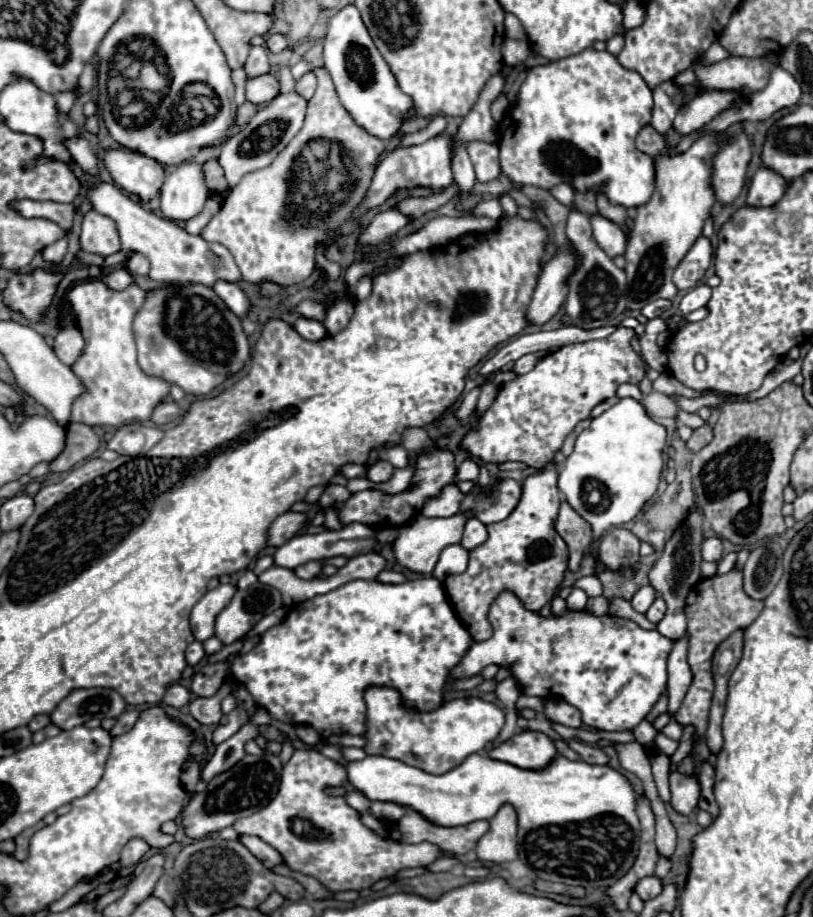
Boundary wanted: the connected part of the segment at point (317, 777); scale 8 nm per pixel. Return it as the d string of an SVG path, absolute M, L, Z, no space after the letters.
M296 749L292 759L284 765L282 779L280 779L280 789L276 797L268 803L268 807L256 811L250 817L238 819L234 823L234 829L238 835L256 835L268 845L272 845L280 855L284 857L284 863L300 873L316 877L326 889L338 893L338 891L360 891L372 887L376 881L386 879L390 875L396 875L402 869L412 869L412 867L426 867L434 859L440 857L440 851L432 843L418 843L418 845L406 845L406 843L396 843L396 841L384 841L376 833L372 833L358 817L356 809L346 805L344 797L328 797L324 793L326 785L342 785L346 781L346 771L340 767L340 763L320 755L318 751L306 751L306 749Z

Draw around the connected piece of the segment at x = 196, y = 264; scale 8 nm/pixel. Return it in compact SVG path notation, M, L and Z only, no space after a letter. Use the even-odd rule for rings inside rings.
M82 179L82 187L86 189L86 197L92 205L94 211L114 219L120 239L122 239L122 249L124 249L124 235L126 235L126 245L136 245L136 249L126 249L126 251L136 251L148 255L152 267L150 267L150 277L162 283L172 283L172 285L184 285L184 283L202 283L212 287L216 279L224 281L240 281L240 269L236 269L236 261L232 253L220 245L220 243L210 243L204 241L200 235L190 235L170 219L158 217L152 211L144 209L140 203L132 201L124 191L120 191L112 183L102 183L94 179ZM124 231L124 235L122 235Z

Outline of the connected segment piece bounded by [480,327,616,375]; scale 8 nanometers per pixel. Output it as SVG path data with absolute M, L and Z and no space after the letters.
M564 327L558 331L536 331L536 333L524 333L514 337L512 341L504 343L482 367L482 375L490 375L494 371L500 371L504 365L520 359L526 353L534 351L548 351L552 347L562 347L568 343L578 343L578 341L588 341L588 339L602 339L616 331L616 327L602 327L602 329L578 329L578 327Z

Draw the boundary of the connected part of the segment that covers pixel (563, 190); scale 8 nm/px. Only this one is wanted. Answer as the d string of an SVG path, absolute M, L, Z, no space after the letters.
M566 183L556 185L556 187L550 189L550 193L552 193L562 205L568 205L568 207L574 205L574 189L572 189L570 185L566 185Z

